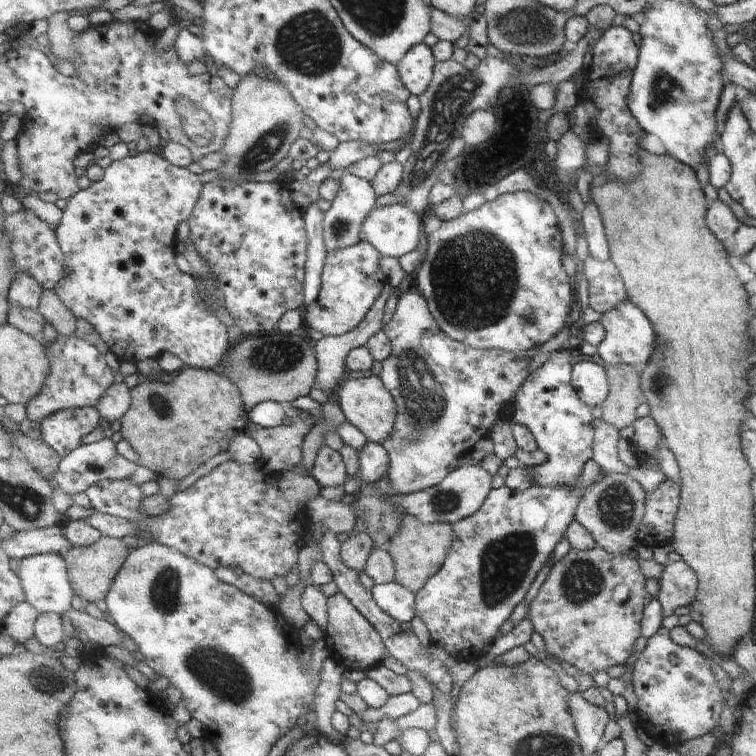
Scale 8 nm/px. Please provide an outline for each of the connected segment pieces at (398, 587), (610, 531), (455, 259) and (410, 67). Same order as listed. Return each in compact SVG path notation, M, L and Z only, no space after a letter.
M397 582L376 584L372 596L381 611L398 622L408 624L417 616L416 594Z
M610 473L602 476L588 488L577 508L576 522L591 532L598 547L612 554L625 554L631 557L631 550L635 550L637 544L640 544L637 536L639 526L645 518L646 501L647 493L635 478L627 474Z
M530 191L500 194L494 201L486 202L482 207L467 213L453 221L441 220L433 210L427 210L423 214L423 233L427 239L427 251L422 258L421 266L417 271L417 286L421 294L428 302L428 308L432 316L436 318L441 330L455 341L471 346L478 350L505 350L505 352L525 352L529 349L537 349L548 340L551 340L557 332L567 328L570 324L569 312L578 299L573 290L577 287L574 280L569 279L565 266L563 266L563 232L559 228L559 220L553 212L553 208Z
M417 44L396 66L401 80L413 95L423 95L433 81L435 64L437 63L431 47Z

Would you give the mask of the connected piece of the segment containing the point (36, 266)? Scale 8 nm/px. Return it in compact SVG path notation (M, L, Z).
M27 209L5 214L5 227L5 232L11 238L11 249L15 256L15 277L18 272L27 272L44 290L57 288L64 281L66 262L56 231L35 212Z

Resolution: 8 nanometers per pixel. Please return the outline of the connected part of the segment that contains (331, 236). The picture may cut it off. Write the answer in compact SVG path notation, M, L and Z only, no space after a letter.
M344 169L335 180L339 182L339 192L337 192L335 200L331 202L331 207L325 213L325 219L323 220L324 238L329 252L354 246L364 240L362 227L364 221L375 208L378 197L372 183L351 174L348 169Z

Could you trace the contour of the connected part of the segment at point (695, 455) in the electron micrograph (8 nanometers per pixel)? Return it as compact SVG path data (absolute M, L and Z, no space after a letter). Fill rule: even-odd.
M645 148L640 151L641 164L644 165L644 172L639 174L637 180L631 182L623 182L615 176L611 176L607 170L603 174L597 174L593 178L593 200L601 210L601 218L605 224L605 234L607 234L607 242L610 248L610 254L613 264L619 270L619 276L623 278L625 287L631 296L631 301L645 312L645 315L652 321L653 326L657 330L657 350L653 358L643 366L642 375L640 376L641 389L645 403L650 408L650 417L656 424L660 426L661 433L667 447L675 454L679 468L681 470L681 506L677 512L676 526L674 538L671 541L673 549L677 552L690 568L697 578L696 597L693 600L695 610L701 614L698 623L703 628L706 637L703 638L704 643L715 647L716 651L723 654L725 658L729 657L729 652L733 652L733 648L743 639L743 634L747 634L751 630L751 622L753 622L753 612L755 612L755 570L753 570L753 550L751 550L751 540L753 540L753 526L755 526L755 518L751 514L751 494L749 490L749 482L751 482L751 469L749 469L747 458L740 450L740 433L744 426L741 424L745 418L751 416L745 408L745 396L749 396L750 386L745 382L745 372L755 365L745 362L743 356L749 355L749 350L753 348L749 344L748 323L752 320L749 315L749 306L747 305L748 294L745 292L743 285L745 282L740 281L736 270L732 267L734 262L728 256L728 252L723 244L713 236L711 230L708 229L707 222L703 222L703 214L705 214L705 196L697 184L697 178L693 174L693 168L676 160L668 153L665 155L655 155L649 153Z

